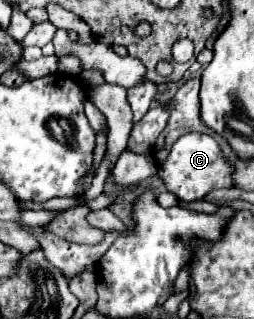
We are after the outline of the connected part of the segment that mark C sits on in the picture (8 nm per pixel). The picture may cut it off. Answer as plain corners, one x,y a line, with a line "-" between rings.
190,132
180,136
180,140
176,140
176,144
168,154
168,160
164,160
158,166
158,176
164,182
166,190
172,192
182,202
204,200
204,196
216,188
232,188
234,186
232,174
234,166
226,160
218,142
212,136
200,132

